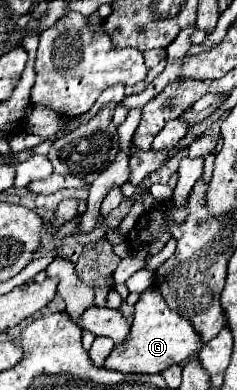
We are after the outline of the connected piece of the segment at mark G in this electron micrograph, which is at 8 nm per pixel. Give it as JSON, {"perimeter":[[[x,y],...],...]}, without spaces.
{"perimeter":[[[150,287],[140,295],[136,303],[130,341],[126,341],[126,345],[114,347],[104,367],[122,373],[162,373],[164,369],[186,361],[200,349],[202,339],[198,337],[198,331],[192,327],[192,323],[172,311],[156,287]]]}

